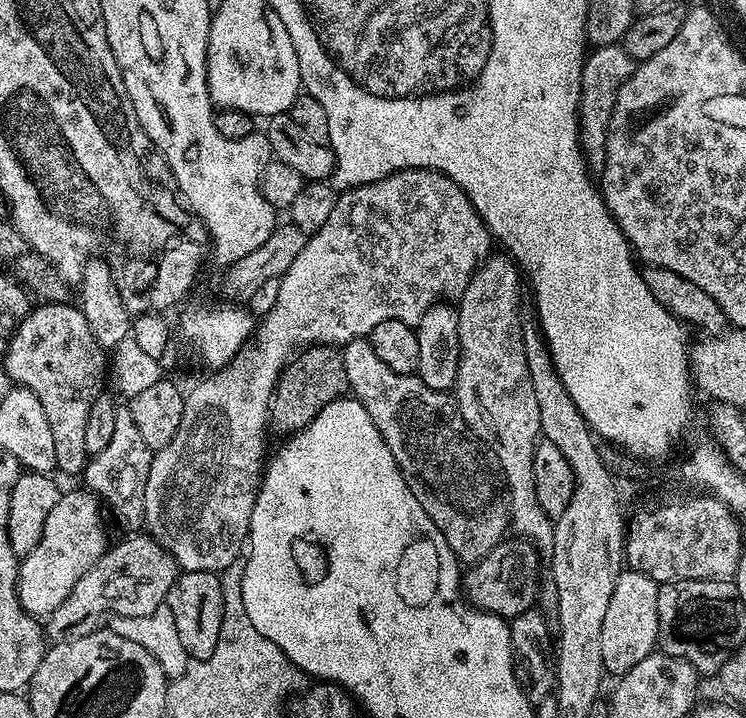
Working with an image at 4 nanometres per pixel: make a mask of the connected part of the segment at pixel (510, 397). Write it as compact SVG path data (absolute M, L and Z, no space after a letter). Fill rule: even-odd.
M489 255L481 263L470 278L470 286L458 301L460 361L454 399L470 431L500 459L511 531L517 537L529 540L541 553L548 554L554 542L554 520L546 514L546 510L542 510L542 506L538 506L538 494L534 494L534 450L540 436L540 407L538 398L534 398L532 375L524 353L524 324L520 320L520 296L516 293L520 288L520 280L522 284L522 276L507 255L499 255Z

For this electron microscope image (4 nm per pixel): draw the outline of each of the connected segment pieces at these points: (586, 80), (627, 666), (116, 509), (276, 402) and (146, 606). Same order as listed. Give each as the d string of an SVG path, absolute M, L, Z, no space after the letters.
M602 44L587 53L580 87L580 148L584 151L589 169L600 170L604 167L606 138L614 102L618 98L618 90L631 78L633 71L634 61L620 44Z
M631 570L621 571L616 579L614 594L610 594L610 607L602 622L602 662L605 673L619 678L634 670L642 658L657 651L660 631L658 630L658 590L660 585L646 574Z
M117 407L114 414L114 438L98 454L90 457L82 473L83 487L102 501L103 507L121 524L124 530L136 530L144 523L144 499L146 478L150 478L150 462L153 449L146 446L142 434L130 426L130 412L127 407Z
M314 344L310 348L301 348L288 361L276 391L272 397L270 409L270 424L273 429L291 434L300 432L330 402L349 395L350 389L346 378L346 366L342 362L342 351L331 344Z
M128 534L121 544L113 543L104 556L74 582L74 590L66 594L66 602L48 613L46 636L49 641L59 642L77 635L85 627L83 624L99 612L113 616L145 616L154 614L154 610L167 601L170 586L174 586L178 575L176 560L151 536L136 535L140 534Z

